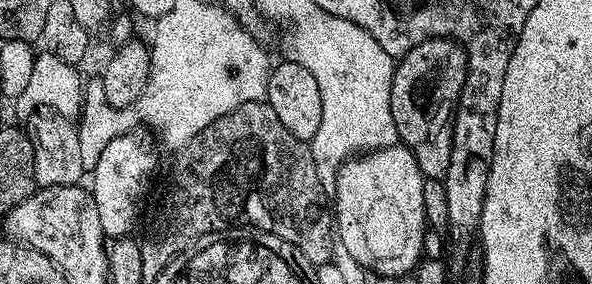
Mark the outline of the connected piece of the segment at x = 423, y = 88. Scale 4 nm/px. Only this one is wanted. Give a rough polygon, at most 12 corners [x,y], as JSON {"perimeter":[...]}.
{"perimeter":[[457,41],[395,62],[390,115],[425,178],[450,167],[467,78]]}

